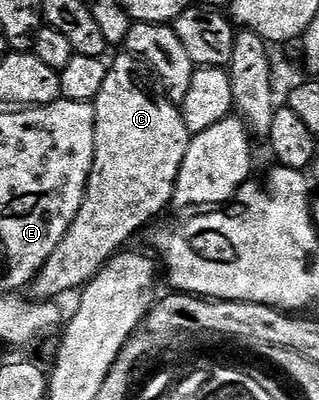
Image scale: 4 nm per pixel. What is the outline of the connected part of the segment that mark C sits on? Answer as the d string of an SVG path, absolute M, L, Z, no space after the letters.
M121 54L116 61L111 61L108 64L108 73L106 74L106 82L102 82L102 90L96 95L94 101L96 110L96 129L94 130L94 162L90 170L90 178L86 186L86 194L82 198L82 206L78 210L78 214L74 218L74 222L70 226L70 230L66 230L66 234L62 238L62 242L58 242L58 246L54 246L54 254L50 254L50 258L46 258L46 262L42 266L42 270L36 275L35 280L30 285L30 292L33 292L35 299L40 302L49 302L55 296L64 296L67 292L75 293L77 290L83 289L84 285L89 284L90 281L100 273L100 269L125 247L124 244L136 231L139 230L143 224L148 224L160 211L165 207L166 209L171 205L172 195L176 189L176 179L180 173L182 162L186 158L186 150L188 149L188 141L190 133L186 122L184 121L183 111L177 105L173 104L163 91L158 87L157 81L154 79L153 73L141 61L134 56Z

